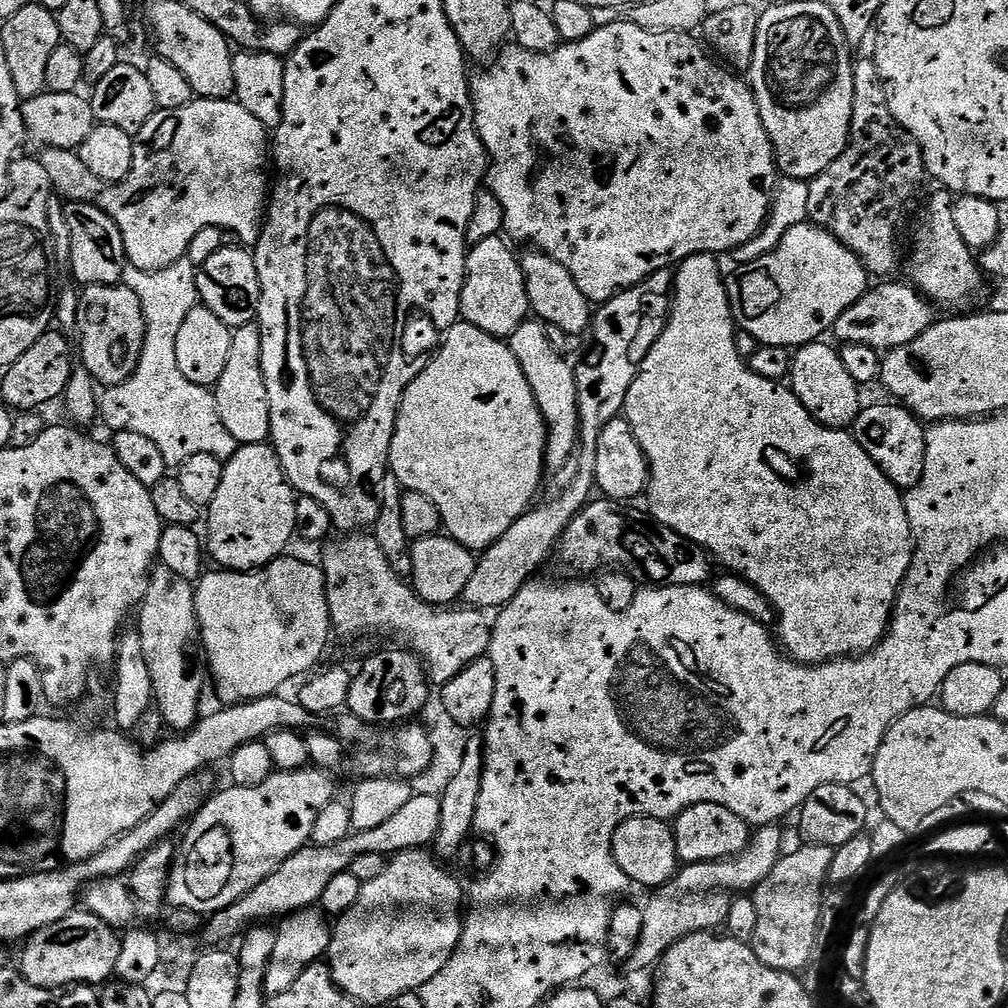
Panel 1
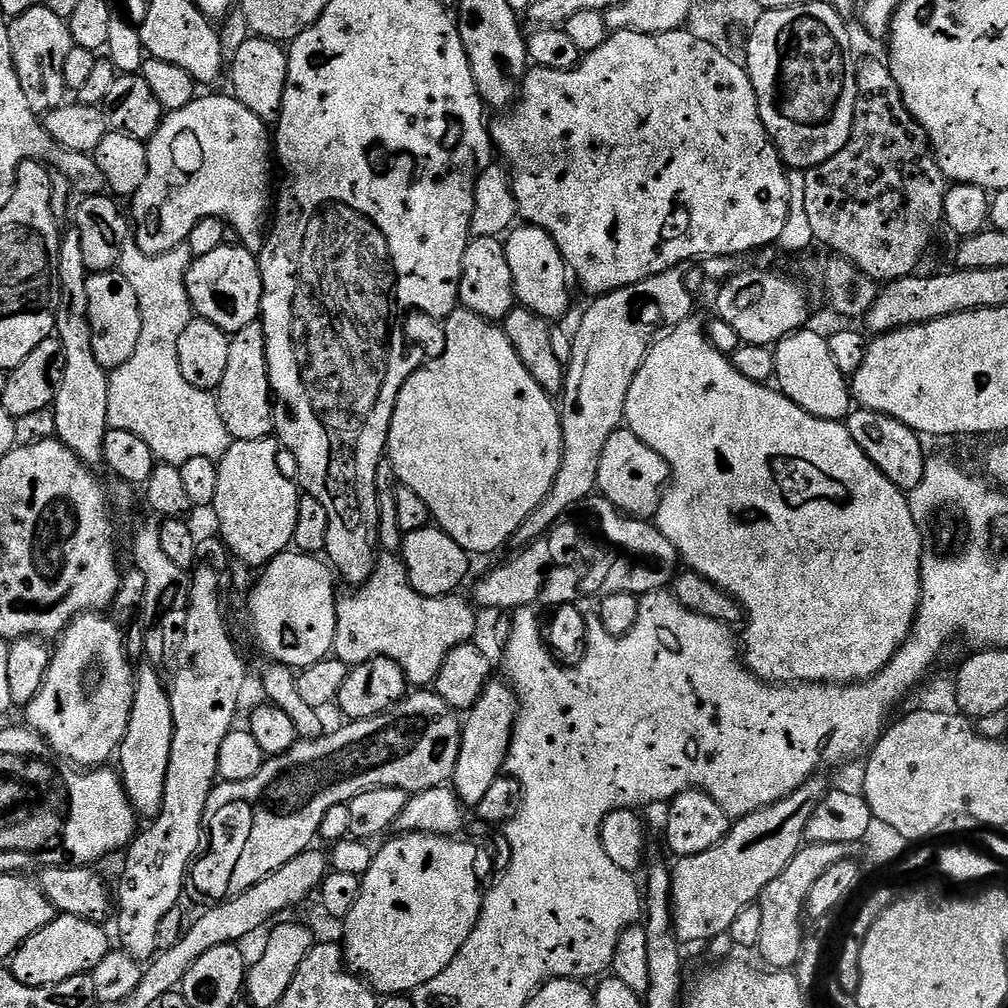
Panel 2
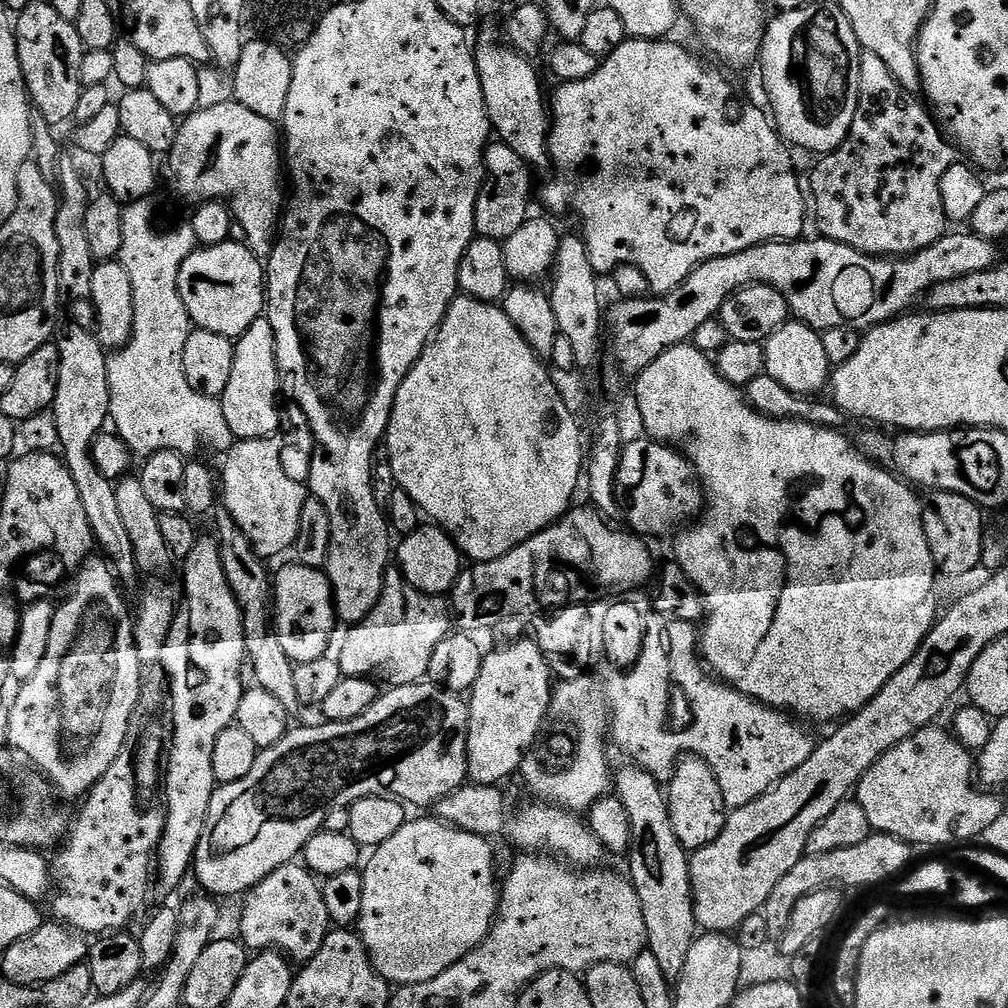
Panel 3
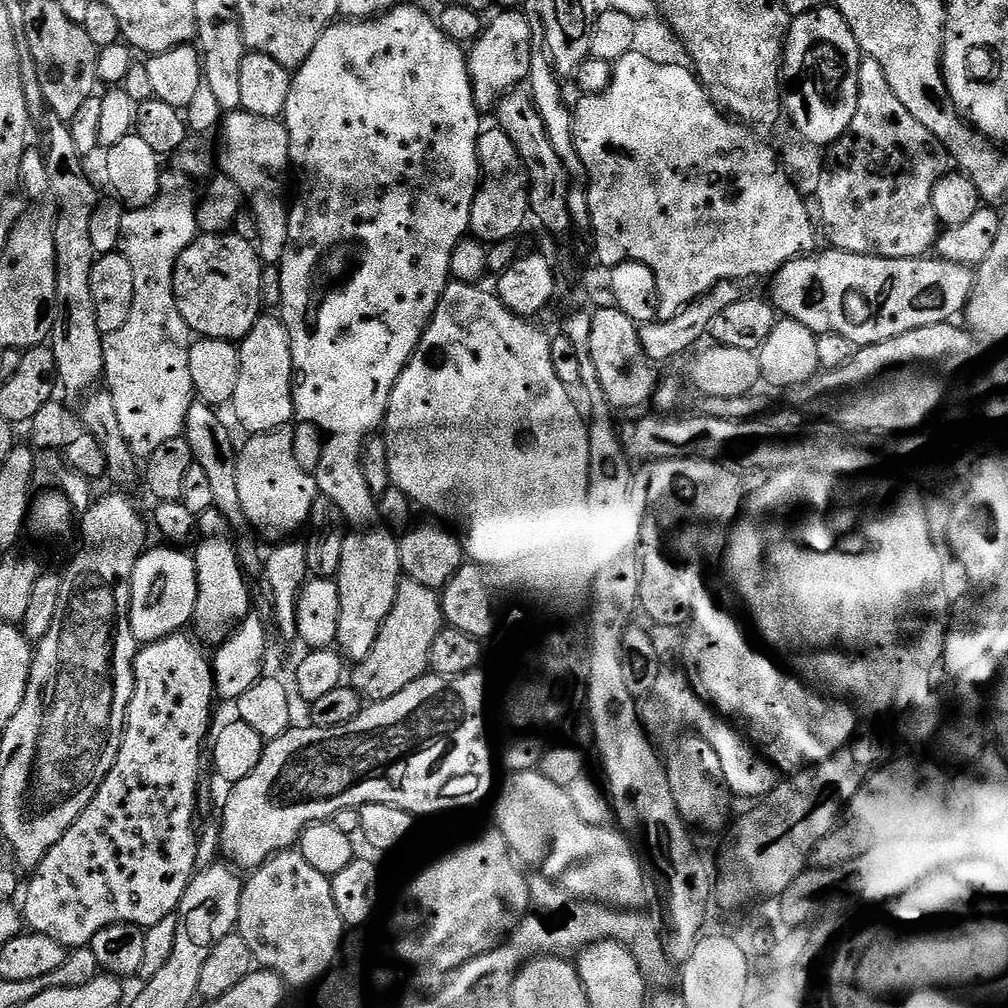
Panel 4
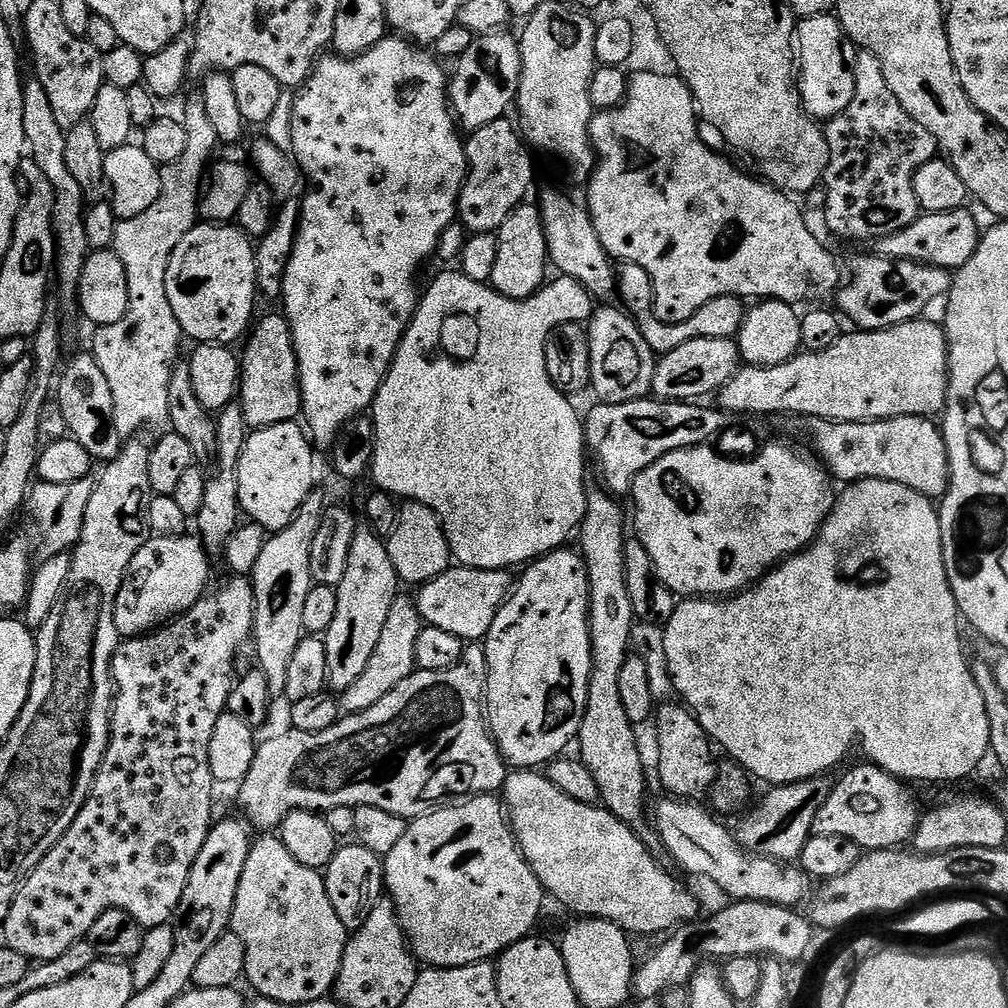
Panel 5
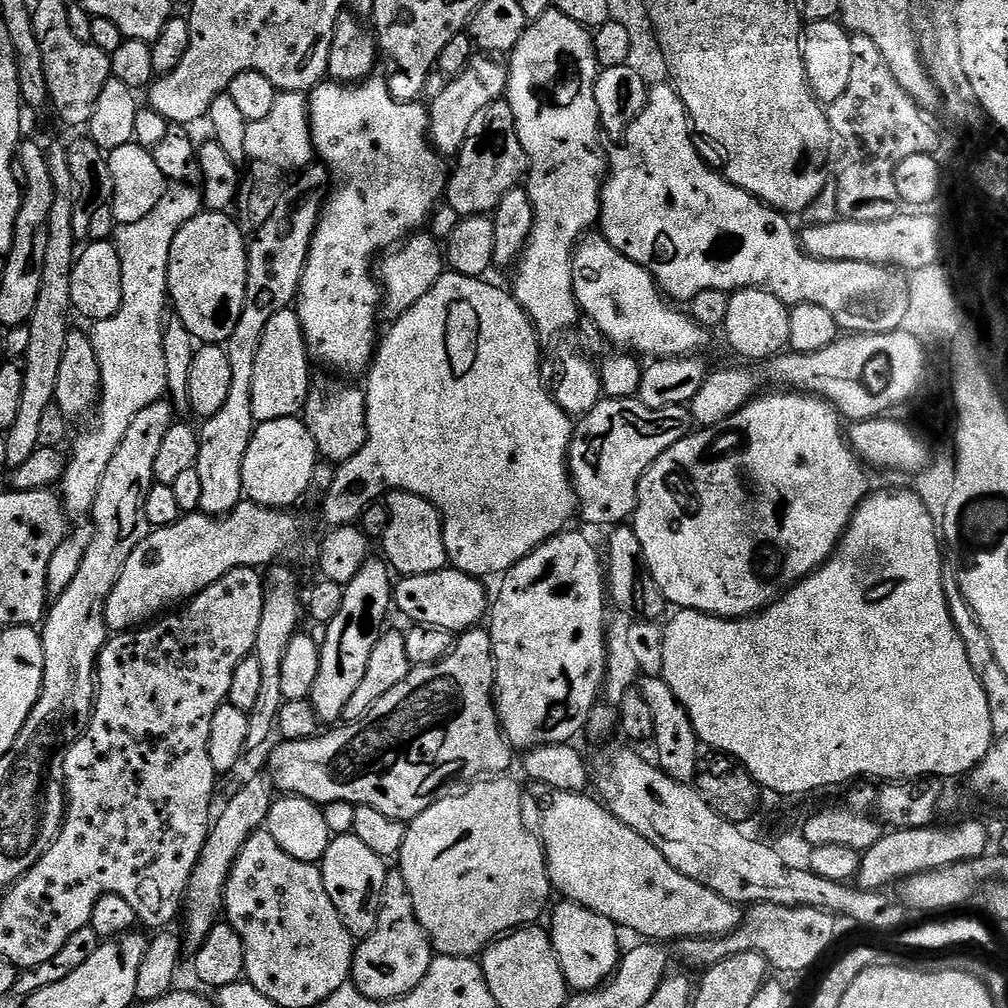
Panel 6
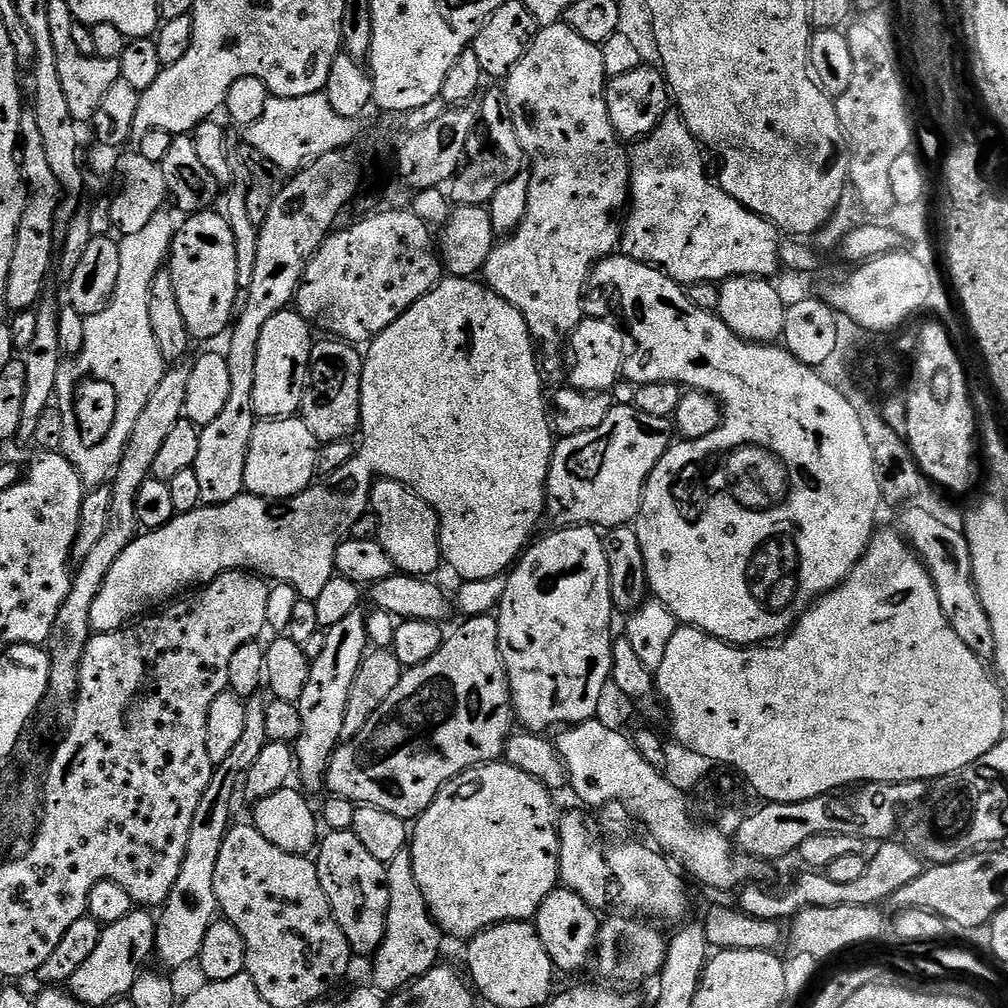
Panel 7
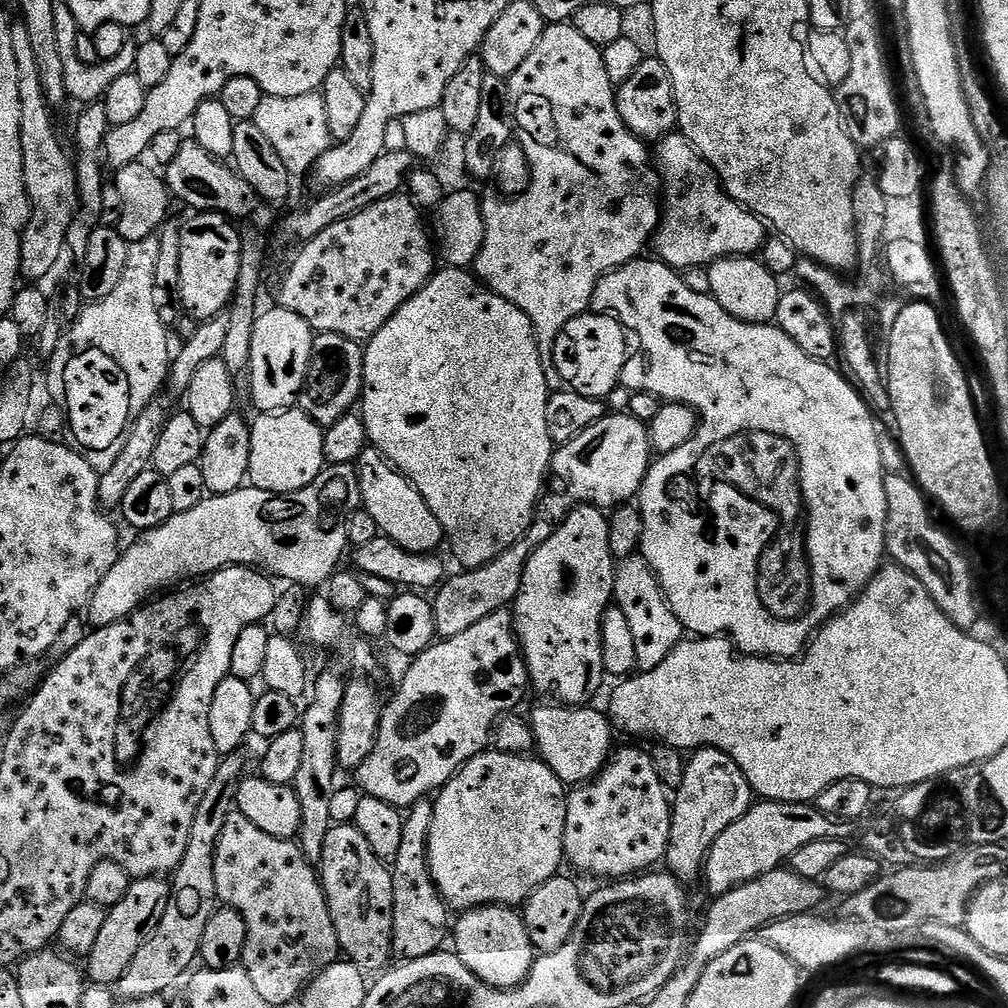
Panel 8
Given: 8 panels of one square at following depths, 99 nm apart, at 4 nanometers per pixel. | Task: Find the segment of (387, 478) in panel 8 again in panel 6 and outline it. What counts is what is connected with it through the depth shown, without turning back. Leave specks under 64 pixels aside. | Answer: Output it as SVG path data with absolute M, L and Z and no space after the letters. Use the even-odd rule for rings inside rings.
M391 491L386 497L388 525L382 541L383 559L389 569L401 577L418 574L434 574L449 567L444 545L444 523L440 521L440 509L418 494Z

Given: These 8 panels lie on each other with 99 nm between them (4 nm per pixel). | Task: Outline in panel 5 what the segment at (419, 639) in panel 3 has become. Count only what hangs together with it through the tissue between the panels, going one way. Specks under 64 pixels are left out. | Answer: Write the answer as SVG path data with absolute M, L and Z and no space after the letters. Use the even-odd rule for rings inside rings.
M397 595L390 606L390 614L386 618L386 626L382 626L382 635L378 638L378 646L374 646L374 654L370 662L366 662L366 670L362 670L362 678L354 682L345 692L339 693L338 703L345 713L357 714L370 710L386 694L390 694L407 676L411 676L416 668L414 646L418 646L418 634L422 627L420 612L416 609L415 599Z

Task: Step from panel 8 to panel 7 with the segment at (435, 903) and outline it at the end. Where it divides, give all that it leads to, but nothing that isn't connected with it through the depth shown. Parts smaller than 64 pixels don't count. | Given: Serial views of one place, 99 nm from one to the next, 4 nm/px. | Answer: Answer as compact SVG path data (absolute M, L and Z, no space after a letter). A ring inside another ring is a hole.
M405 850L398 854L388 865L388 917L386 918L386 934L378 949L371 957L372 976L376 979L376 984L380 988L385 988L388 994L395 993L397 990L409 985L413 980L424 976L431 968L437 967L440 956L440 939L442 933L435 920L428 913L426 898L418 886L418 878L414 876L414 866L412 865L412 853Z

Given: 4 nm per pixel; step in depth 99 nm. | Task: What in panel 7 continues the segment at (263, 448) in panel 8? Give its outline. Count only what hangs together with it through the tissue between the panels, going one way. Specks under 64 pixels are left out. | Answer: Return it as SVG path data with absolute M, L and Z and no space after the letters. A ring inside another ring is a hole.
M261 419L250 438L250 450L246 454L244 487L251 495L270 501L289 500L299 492L312 487L317 479L316 457L318 441L303 419Z

